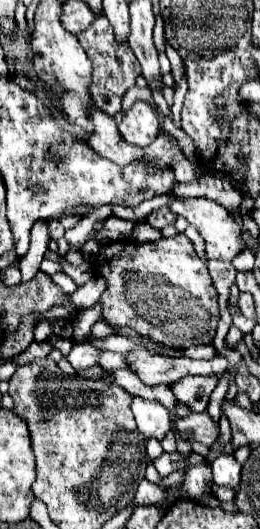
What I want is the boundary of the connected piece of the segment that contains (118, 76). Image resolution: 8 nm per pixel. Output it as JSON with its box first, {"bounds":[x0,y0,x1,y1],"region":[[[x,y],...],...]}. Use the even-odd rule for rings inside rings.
{"bounds":[80,16,140,116],"region":[[[98,16],[94,20],[94,24],[90,24],[90,28],[86,28],[82,34],[80,34],[80,44],[84,48],[84,52],[88,54],[88,58],[92,60],[92,98],[94,98],[94,104],[114,116],[116,112],[122,110],[122,98],[124,94],[136,84],[136,78],[140,76],[140,68],[138,68],[138,60],[134,56],[134,52],[130,52],[130,46],[120,46],[116,40],[114,40],[114,32],[110,28],[110,22],[106,20],[106,16]]]}

